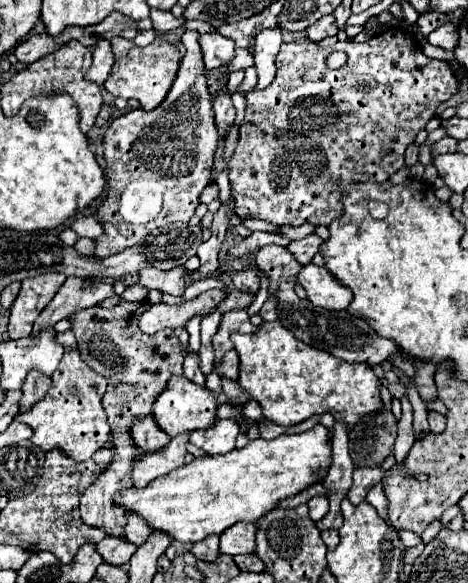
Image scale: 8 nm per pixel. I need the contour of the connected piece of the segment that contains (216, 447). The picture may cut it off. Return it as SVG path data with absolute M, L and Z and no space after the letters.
M218 419L210 429L192 431L190 443L206 451L208 455L224 455L234 449L240 427L232 419Z

